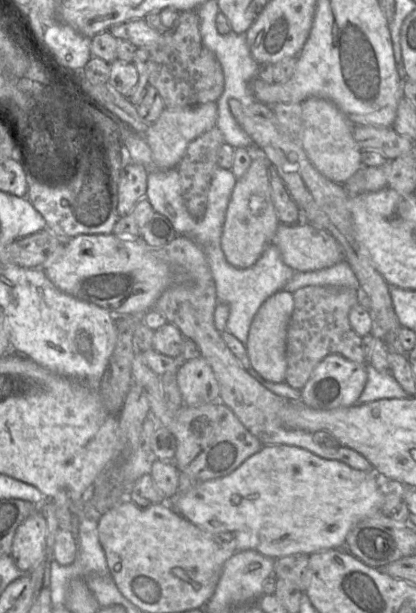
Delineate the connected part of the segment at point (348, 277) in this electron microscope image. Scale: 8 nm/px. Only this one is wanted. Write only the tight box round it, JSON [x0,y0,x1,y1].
[284,260,359,293]

